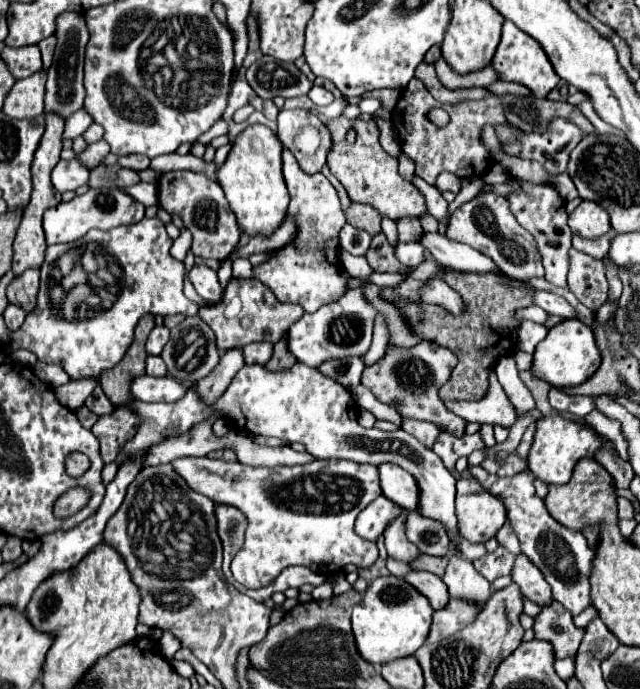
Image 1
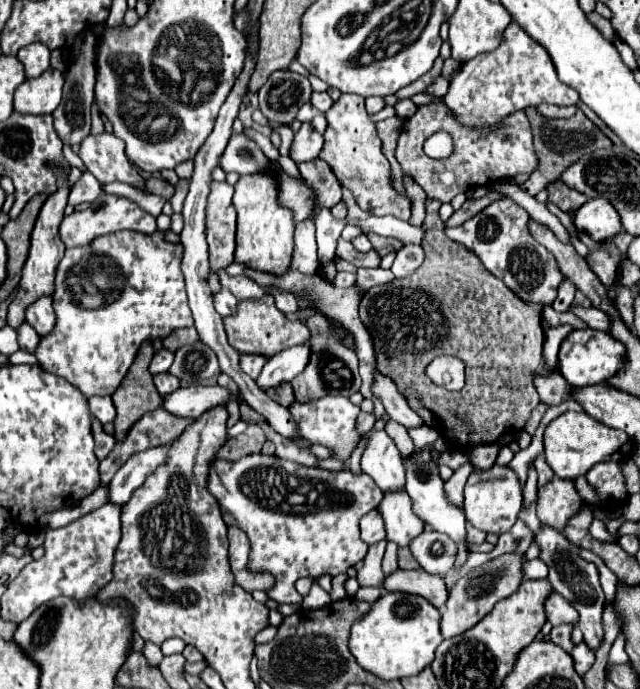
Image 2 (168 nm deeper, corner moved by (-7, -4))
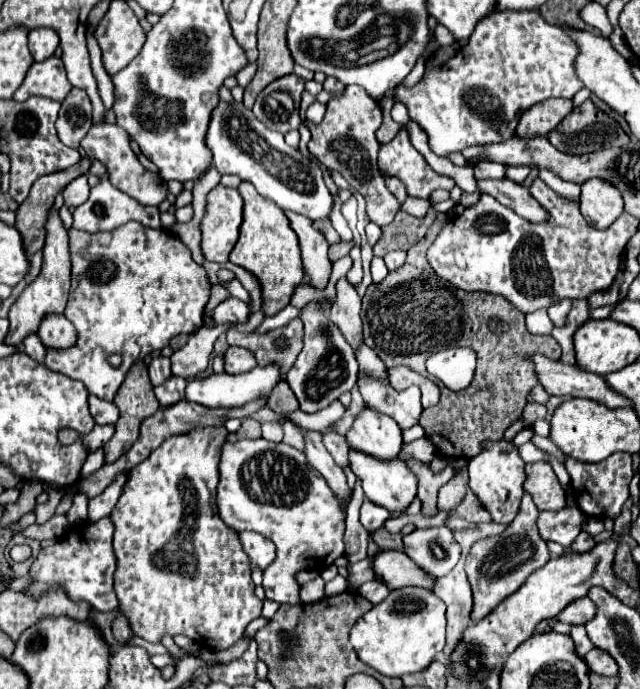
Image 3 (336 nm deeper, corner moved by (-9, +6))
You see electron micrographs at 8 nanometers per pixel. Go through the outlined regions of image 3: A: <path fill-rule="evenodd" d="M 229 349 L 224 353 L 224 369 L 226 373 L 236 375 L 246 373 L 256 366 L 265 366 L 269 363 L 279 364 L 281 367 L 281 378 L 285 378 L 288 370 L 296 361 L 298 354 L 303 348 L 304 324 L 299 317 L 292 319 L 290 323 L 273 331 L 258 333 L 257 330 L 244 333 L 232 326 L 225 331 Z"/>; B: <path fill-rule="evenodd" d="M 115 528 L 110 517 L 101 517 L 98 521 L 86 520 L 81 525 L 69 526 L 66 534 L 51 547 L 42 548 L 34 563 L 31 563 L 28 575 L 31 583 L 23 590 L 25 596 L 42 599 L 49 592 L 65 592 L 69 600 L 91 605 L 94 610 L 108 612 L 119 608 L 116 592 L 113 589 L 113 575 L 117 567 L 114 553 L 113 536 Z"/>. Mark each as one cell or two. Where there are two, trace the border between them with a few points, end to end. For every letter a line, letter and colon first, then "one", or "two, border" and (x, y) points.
A: two, border (229, 346), (236, 345), (247, 348), (253, 354), (257, 365)
B: one

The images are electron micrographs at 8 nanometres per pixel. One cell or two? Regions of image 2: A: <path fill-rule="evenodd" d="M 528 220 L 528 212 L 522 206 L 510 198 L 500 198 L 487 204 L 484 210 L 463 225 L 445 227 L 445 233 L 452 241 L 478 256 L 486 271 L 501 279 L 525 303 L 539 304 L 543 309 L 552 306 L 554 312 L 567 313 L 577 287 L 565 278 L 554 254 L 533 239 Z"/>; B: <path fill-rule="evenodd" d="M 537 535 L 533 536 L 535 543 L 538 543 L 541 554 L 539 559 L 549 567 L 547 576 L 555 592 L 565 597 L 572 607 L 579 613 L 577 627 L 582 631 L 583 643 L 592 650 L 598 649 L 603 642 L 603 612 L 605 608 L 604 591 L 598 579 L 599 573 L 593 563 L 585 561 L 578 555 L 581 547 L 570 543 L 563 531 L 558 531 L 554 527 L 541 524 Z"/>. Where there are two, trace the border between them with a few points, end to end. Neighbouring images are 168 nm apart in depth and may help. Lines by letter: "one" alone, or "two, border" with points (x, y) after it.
A: two, border (565, 278), (558, 285), (557, 294), (551, 305)
B: one

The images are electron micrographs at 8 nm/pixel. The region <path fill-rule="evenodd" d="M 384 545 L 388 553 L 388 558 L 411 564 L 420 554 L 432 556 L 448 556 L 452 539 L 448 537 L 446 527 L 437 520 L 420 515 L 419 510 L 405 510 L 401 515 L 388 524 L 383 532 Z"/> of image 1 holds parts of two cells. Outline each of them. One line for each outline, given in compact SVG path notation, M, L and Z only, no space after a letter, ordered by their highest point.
M403 509L401 515L392 520L391 524L388 524L387 529L383 532L384 545L388 553L388 558L395 559L395 561L401 561L403 563L411 564L412 560L419 557L419 548L416 548L404 532L404 522L408 510Z
M408 510L404 532L420 554L448 556L452 539L441 522L420 515L419 510Z

